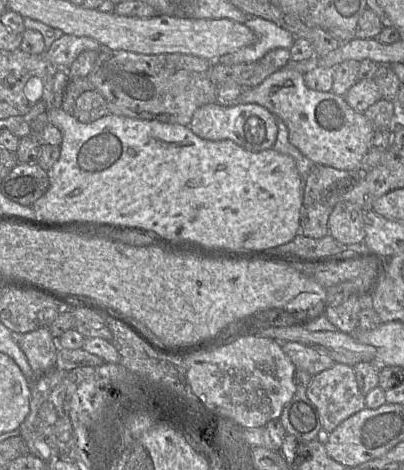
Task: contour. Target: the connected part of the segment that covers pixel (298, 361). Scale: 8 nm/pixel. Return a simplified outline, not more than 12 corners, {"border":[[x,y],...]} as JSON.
{"border":[[297,342],[280,346],[297,370],[312,376],[332,368],[330,357]]}

